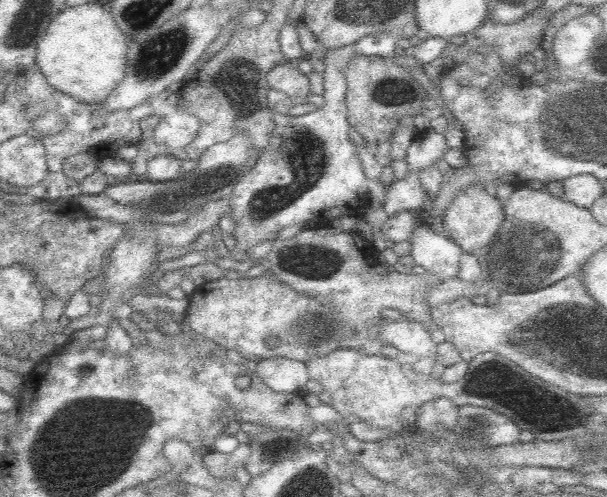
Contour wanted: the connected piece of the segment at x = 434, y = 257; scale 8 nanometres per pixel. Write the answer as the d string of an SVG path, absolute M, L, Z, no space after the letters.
M422 223L422 227L418 227L416 237L412 237L410 243L414 263L422 265L426 273L434 273L442 281L458 277L460 257L464 251L452 239L448 241L442 233L426 229L426 225Z

